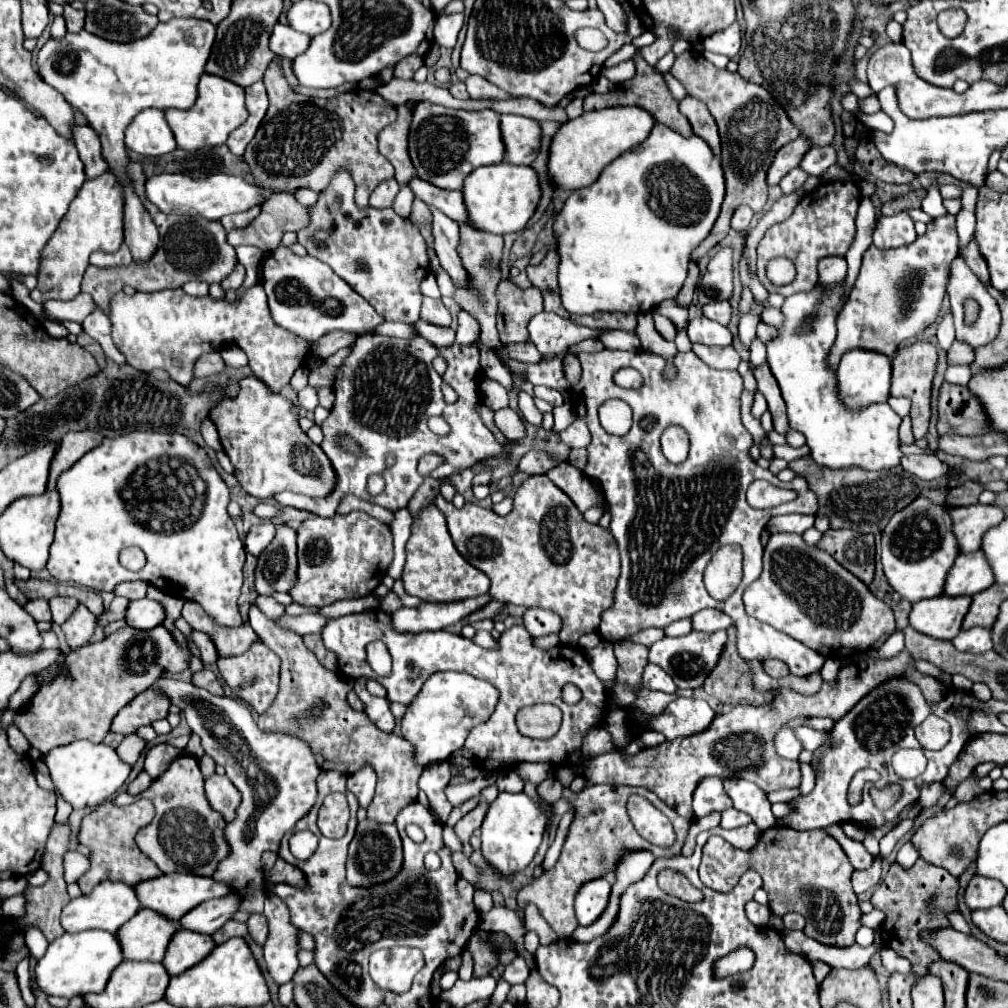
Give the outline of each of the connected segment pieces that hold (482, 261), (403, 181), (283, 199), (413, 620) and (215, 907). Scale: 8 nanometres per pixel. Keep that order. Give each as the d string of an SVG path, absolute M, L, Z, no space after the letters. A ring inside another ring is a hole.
M460 223L460 245L458 245L458 255L462 259L462 267L466 267L466 273L470 273L470 287L456 287L454 291L454 301L458 303L460 309L468 311L482 327L480 339L482 343L496 351L500 345L498 331L496 331L496 311L498 311L498 301L496 301L496 287L502 281L500 277L500 261L502 261L502 247L504 241L500 235L490 235L484 231L476 231L474 227L468 227L466 223ZM478 299L482 299L482 307L478 307Z
M402 105L398 107L398 117L394 123L390 123L380 135L378 135L378 151L392 163L396 169L394 179L400 185L408 185L410 179L416 177L414 165L410 163L408 155L408 131L410 131L410 119L412 111Z
M272 193L254 223L246 229L232 229L226 241L232 247L254 245L272 251L286 231L300 231L306 223L310 223L310 207L300 205L292 193Z
M480 595L474 599L464 599L464 601L454 601L454 603L426 603L422 601L418 607L402 607L396 613L392 613L392 625L396 631L406 631L406 633L420 633L420 631L434 631L434 629L444 629L450 627L470 613L482 609L488 605L492 597Z
M228 893L226 897L220 899L210 899L194 907L194 911L188 911L180 923L184 929L196 931L196 933L206 933L212 935L218 931L224 923L228 923L234 913L240 909L240 899L234 893Z

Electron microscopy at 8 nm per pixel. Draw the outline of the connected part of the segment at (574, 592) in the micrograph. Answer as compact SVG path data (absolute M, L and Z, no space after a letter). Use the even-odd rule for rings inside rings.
M546 474L529 477L518 487L514 509L506 517L500 517L494 511L488 511L474 503L466 503L462 509L456 509L442 495L434 499L434 505L446 517L448 531L460 555L470 565L474 565L476 569L490 577L492 597L496 601L524 605L528 609L540 607L558 613L564 623L560 631L560 643L568 647L576 647L578 639L584 633L598 631L602 611L606 611L606 607L610 607L610 603L614 601L614 589L620 575L618 545L608 529L588 523L578 511L578 507L574 507L572 499L564 491L560 491ZM548 523L550 523L550 549L546 543Z

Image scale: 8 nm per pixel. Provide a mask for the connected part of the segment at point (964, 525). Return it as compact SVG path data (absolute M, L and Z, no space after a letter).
M968 505L950 509L954 535L960 543L962 553L978 551L982 547L982 537L990 527L996 527L1004 519L1004 511L998 505Z

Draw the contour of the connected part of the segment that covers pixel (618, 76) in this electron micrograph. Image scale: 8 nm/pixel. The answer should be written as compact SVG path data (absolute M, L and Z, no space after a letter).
M633 60L625 61L620 63L620 65L616 65L616 67L610 67L610 69L606 69L602 75L604 77L608 77L612 83L622 83L622 81L628 81L628 79L632 79L636 73L636 68Z

